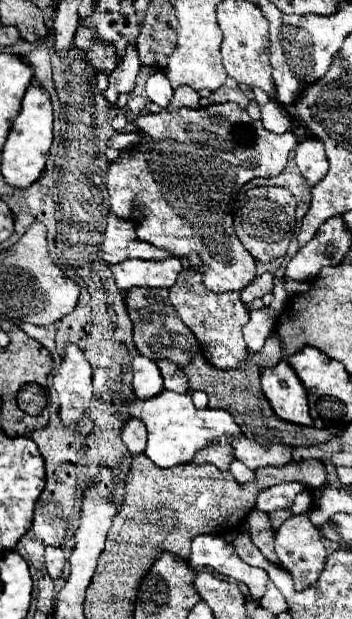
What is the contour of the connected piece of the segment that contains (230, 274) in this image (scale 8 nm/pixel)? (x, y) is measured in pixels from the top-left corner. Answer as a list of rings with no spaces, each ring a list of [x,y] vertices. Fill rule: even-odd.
[[[226,102],[226,104],[212,104],[212,106],[206,106],[206,108],[178,108],[174,112],[166,112],[162,110],[160,114],[142,114],[134,120],[136,126],[140,126],[140,134],[144,136],[144,140],[140,142],[140,146],[136,146],[136,152],[132,154],[120,154],[120,160],[118,162],[110,162],[110,168],[108,168],[108,174],[106,174],[106,186],[108,186],[108,192],[110,192],[110,210],[114,214],[118,214],[120,218],[128,218],[130,210],[134,206],[138,206],[140,210],[144,210],[144,220],[140,222],[138,226],[138,238],[146,240],[146,242],[152,242],[154,246],[160,246],[160,248],[166,248],[166,250],[172,250],[178,258],[180,256],[186,256],[190,260],[190,266],[200,270],[204,274],[204,284],[208,290],[212,292],[230,292],[230,290],[242,290],[244,286],[248,286],[254,276],[256,276],[256,260],[252,258],[252,254],[238,242],[238,236],[234,232],[234,226],[232,226],[232,190],[230,188],[242,188],[248,180],[252,178],[270,178],[270,176],[278,176],[284,166],[286,166],[286,160],[288,160],[288,154],[294,150],[298,138],[294,132],[284,132],[284,134],[274,134],[270,130],[264,128],[264,124],[260,120],[252,120],[248,116],[248,112],[244,108],[240,108],[238,104],[234,102]]]

